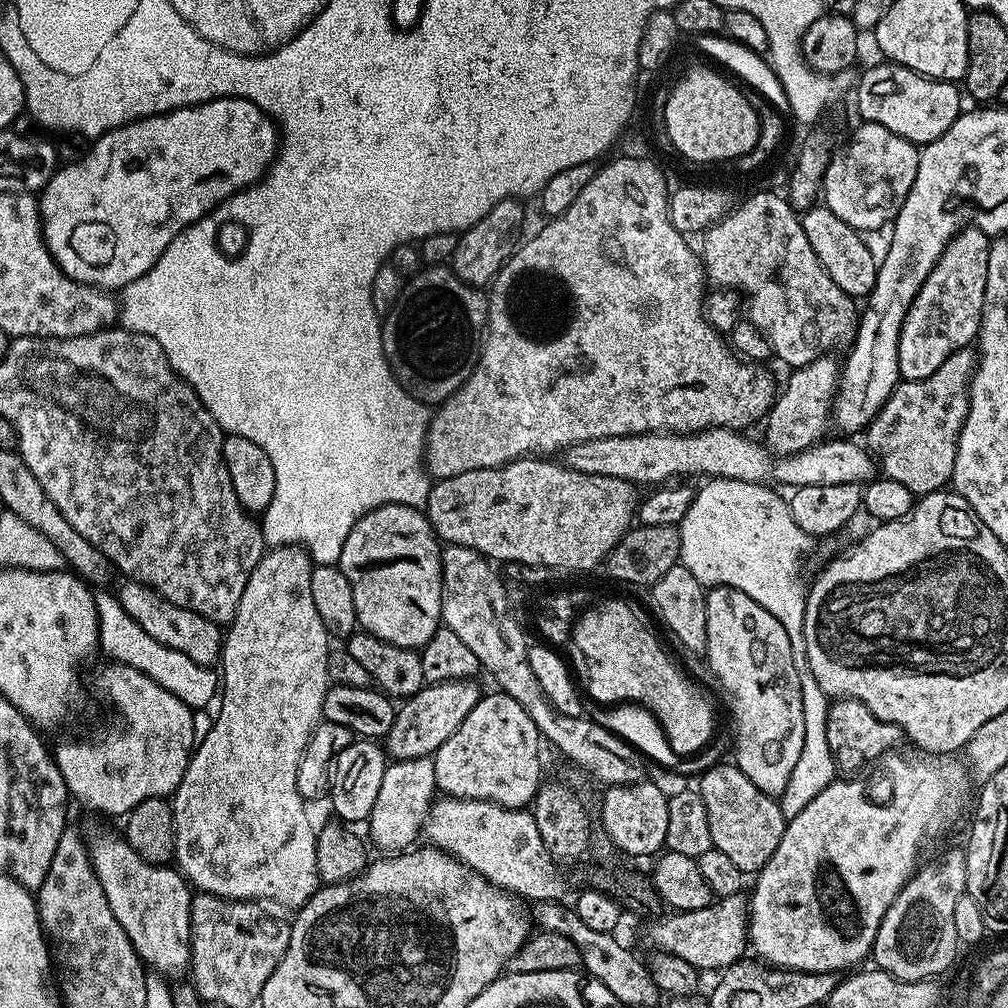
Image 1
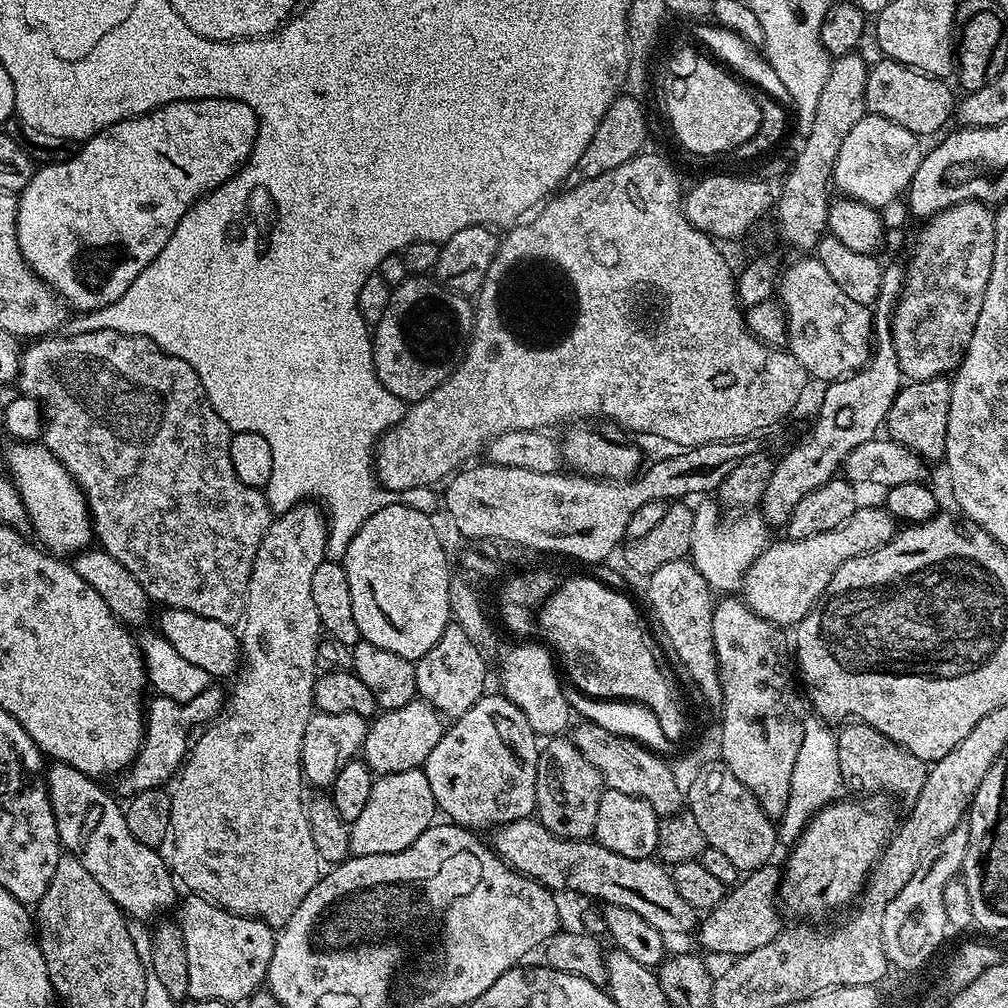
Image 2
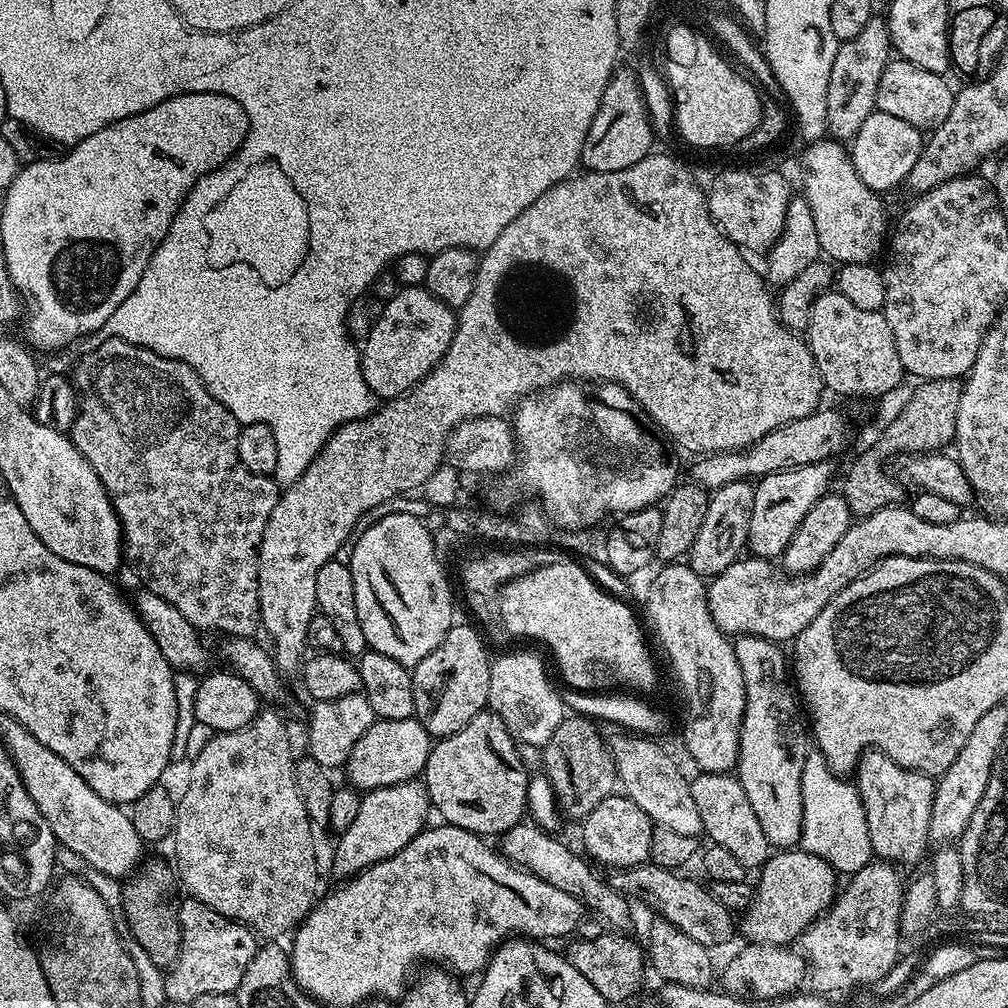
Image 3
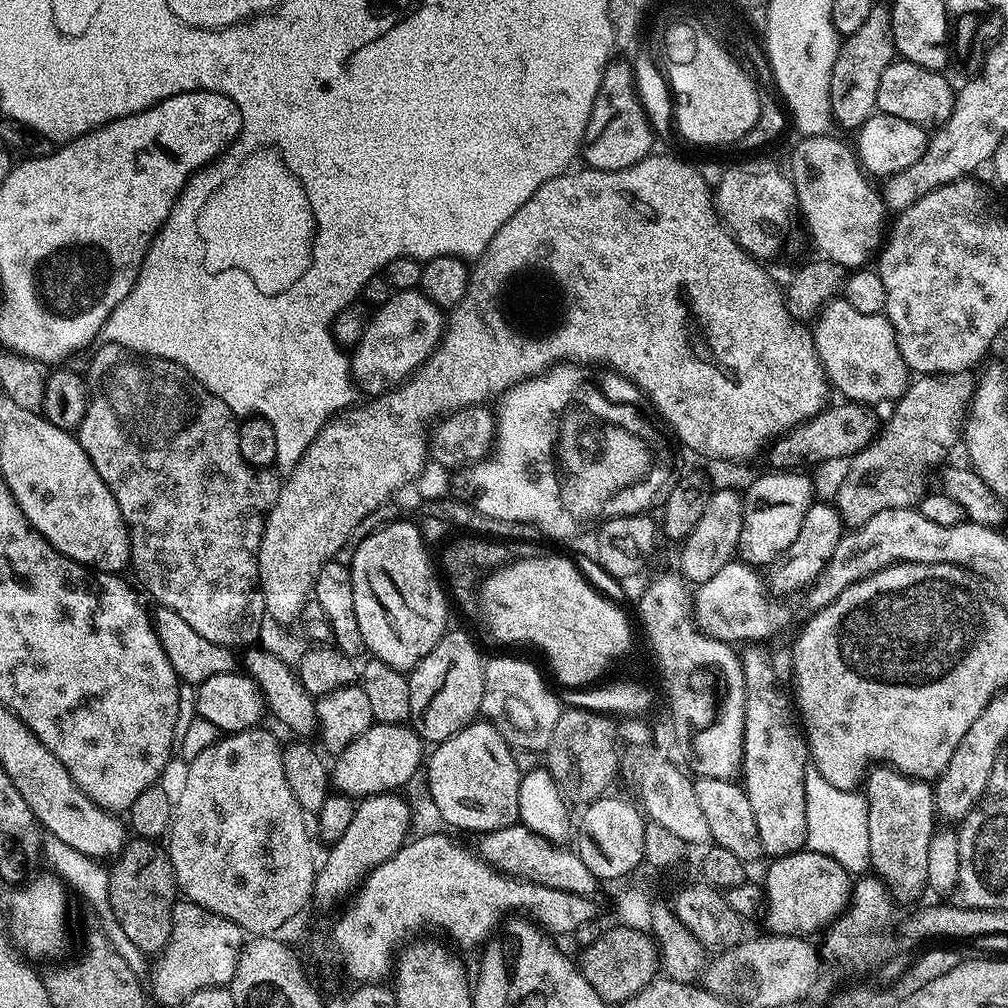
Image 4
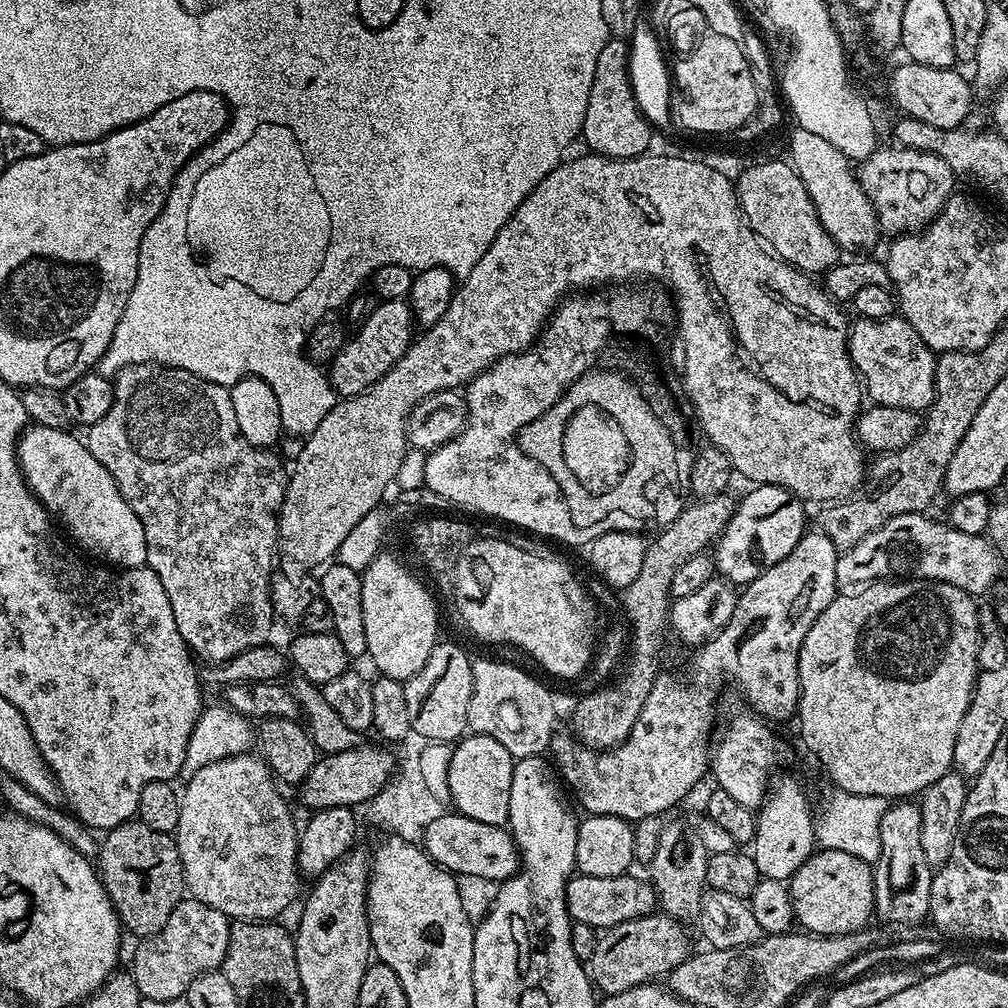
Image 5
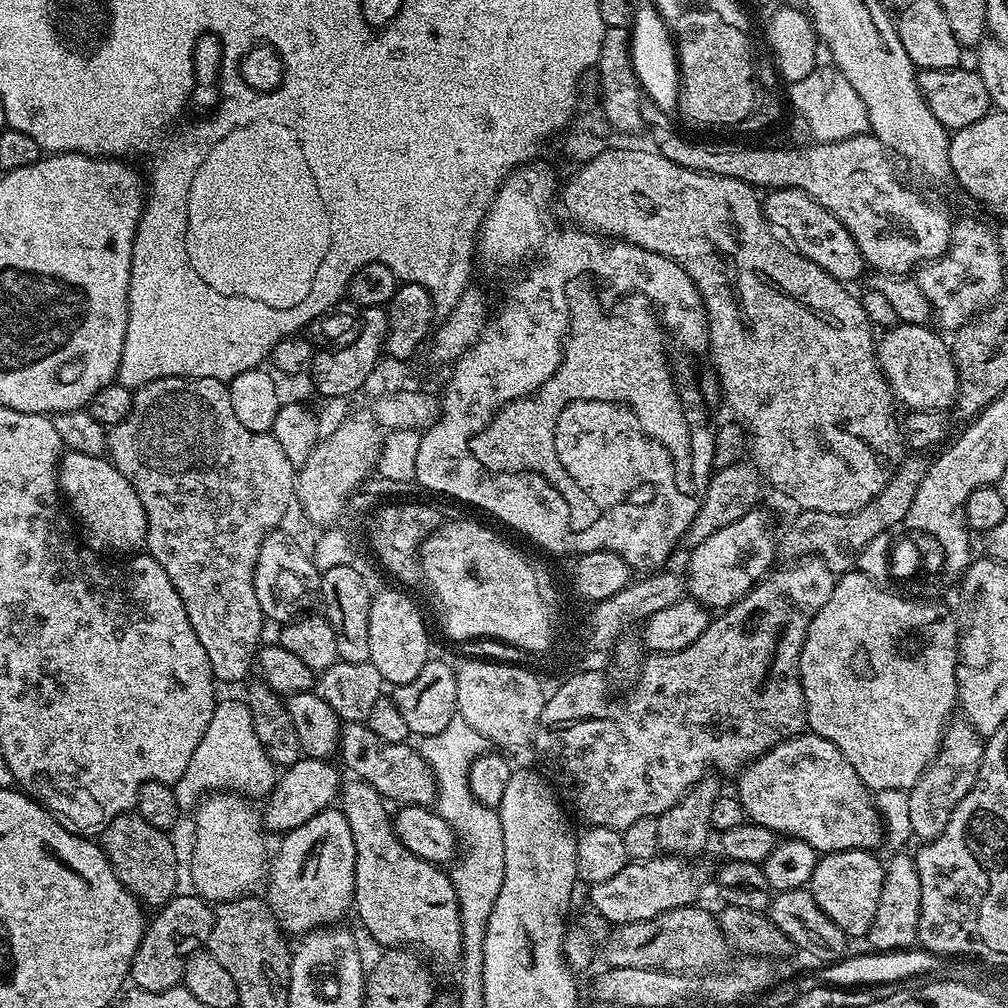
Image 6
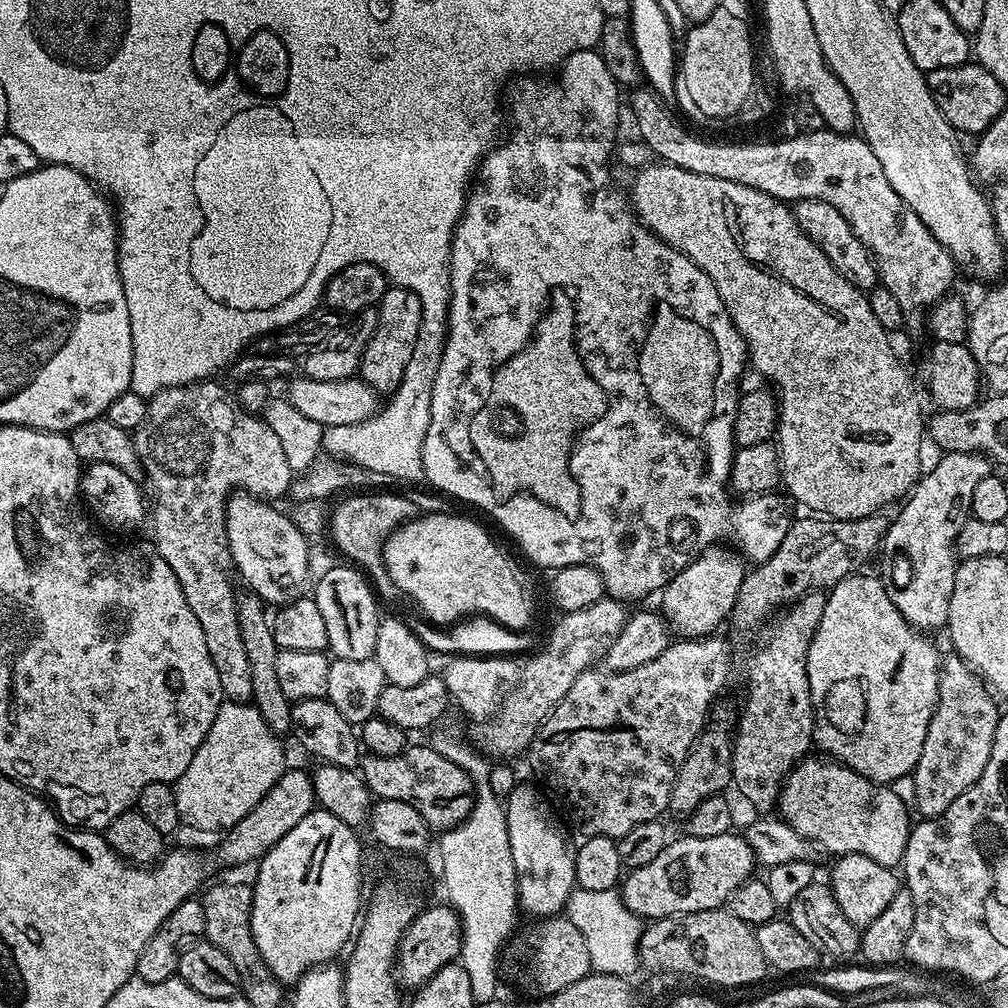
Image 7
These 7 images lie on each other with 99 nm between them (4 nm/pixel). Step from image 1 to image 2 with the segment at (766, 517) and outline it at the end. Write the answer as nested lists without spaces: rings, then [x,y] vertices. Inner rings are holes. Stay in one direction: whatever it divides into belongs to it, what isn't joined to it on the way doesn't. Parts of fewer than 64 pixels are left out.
[[[715,503],[713,504],[704,504],[701,508],[695,509],[694,538],[692,539],[690,559],[702,574],[702,578],[706,578],[709,588],[720,594],[732,594],[735,593],[732,592],[735,588],[737,591],[741,587],[750,565],[768,547],[770,528],[764,523],[764,517],[760,514],[755,514],[756,516],[740,514],[737,515],[740,516],[737,520],[722,521],[720,520],[721,509]],[[819,718],[805,719],[802,746],[798,749],[798,758],[794,758],[794,774],[790,774],[790,798],[786,802],[786,810],[778,818],[778,840],[781,845],[795,844],[812,817],[829,804],[837,803],[841,799],[840,791],[846,788],[838,766],[836,732],[828,728],[831,727]]]

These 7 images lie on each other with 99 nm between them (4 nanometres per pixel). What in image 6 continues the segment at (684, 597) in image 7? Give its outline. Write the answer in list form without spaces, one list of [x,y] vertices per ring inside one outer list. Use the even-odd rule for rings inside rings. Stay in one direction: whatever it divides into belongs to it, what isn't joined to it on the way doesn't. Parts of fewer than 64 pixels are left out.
[[[760,511],[747,512],[738,522],[722,526],[718,534],[710,534],[710,538],[691,549],[692,557],[686,571],[686,592],[691,599],[709,610],[723,610],[737,604],[768,575],[773,567],[772,559],[778,556],[778,540],[775,535],[772,537],[772,524],[767,514]]]

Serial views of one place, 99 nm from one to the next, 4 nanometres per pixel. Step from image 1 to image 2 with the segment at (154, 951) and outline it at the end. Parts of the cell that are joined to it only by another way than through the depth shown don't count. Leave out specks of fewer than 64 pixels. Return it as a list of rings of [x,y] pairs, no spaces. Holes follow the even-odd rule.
[[[49,763],[46,779],[61,849],[67,855],[78,858],[78,862],[82,862],[82,866],[86,866],[86,870],[94,874],[94,882],[98,882],[98,886],[102,886],[102,890],[110,894],[110,898],[119,906],[125,917],[133,921],[155,921],[163,917],[163,912],[172,903],[172,907],[177,903],[177,881],[169,861],[165,857],[163,860],[157,849],[138,842],[138,838],[130,834],[130,826],[126,826],[124,808],[119,804],[121,801],[100,785],[103,783],[74,770],[74,766],[69,764]]]

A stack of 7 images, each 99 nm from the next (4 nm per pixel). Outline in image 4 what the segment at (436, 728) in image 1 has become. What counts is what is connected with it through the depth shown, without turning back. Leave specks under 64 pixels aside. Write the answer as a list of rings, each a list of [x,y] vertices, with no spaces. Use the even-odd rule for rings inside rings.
[[[373,722],[366,734],[358,734],[358,738],[335,757],[336,765],[333,763],[330,768],[330,784],[337,793],[353,798],[392,794],[415,778],[425,756],[425,745],[408,724]]]

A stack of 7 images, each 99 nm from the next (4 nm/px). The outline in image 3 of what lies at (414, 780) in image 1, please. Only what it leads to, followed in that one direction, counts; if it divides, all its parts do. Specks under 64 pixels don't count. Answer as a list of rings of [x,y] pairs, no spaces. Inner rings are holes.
[[[409,782],[363,793],[358,815],[345,832],[339,833],[332,868],[340,878],[351,878],[405,848],[429,823],[430,801],[423,783]]]

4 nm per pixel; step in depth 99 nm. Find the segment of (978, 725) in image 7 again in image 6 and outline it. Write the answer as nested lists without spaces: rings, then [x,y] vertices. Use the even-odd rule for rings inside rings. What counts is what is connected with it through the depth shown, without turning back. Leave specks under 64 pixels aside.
[[[967,722],[949,723],[944,729],[944,736],[940,740],[938,754],[926,766],[926,770],[918,778],[918,782],[907,789],[910,798],[910,826],[911,835],[917,836],[917,841],[927,842],[936,840],[946,830],[950,822],[950,814],[970,794],[974,782],[978,778],[978,770],[982,766],[985,741],[979,732],[973,730]]]

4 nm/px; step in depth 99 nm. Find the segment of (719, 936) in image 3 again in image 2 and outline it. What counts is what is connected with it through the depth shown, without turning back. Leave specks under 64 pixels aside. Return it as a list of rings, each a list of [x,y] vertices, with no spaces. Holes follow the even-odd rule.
[[[529,818],[526,820],[515,820],[509,824],[499,825],[495,829],[496,837],[490,840],[491,847],[515,872],[536,880],[549,890],[557,890],[565,884],[572,892],[580,896],[593,896],[604,904],[622,906],[626,910],[634,910],[634,914],[646,918],[654,930],[665,934],[671,932],[688,932],[697,927],[698,912],[678,894],[678,886],[674,886],[672,873],[659,859],[649,858],[626,858],[622,854],[614,854],[614,850],[606,850],[606,846],[596,843],[595,839],[586,840],[563,840],[555,836],[546,826],[542,826],[539,819]]]

